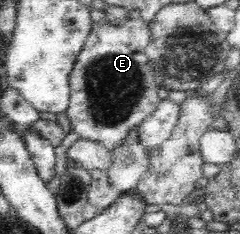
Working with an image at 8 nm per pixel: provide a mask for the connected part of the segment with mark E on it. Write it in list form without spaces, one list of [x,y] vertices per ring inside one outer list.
[[[128,18],[120,24],[106,22],[91,25],[84,47],[76,56],[69,75],[70,95],[66,115],[78,137],[98,142],[102,147],[114,151],[124,143],[130,131],[136,129],[144,119],[148,119],[156,111],[161,100],[158,97],[160,89],[153,71],[149,68],[146,55],[146,47],[150,40],[150,25],[141,18]]]

